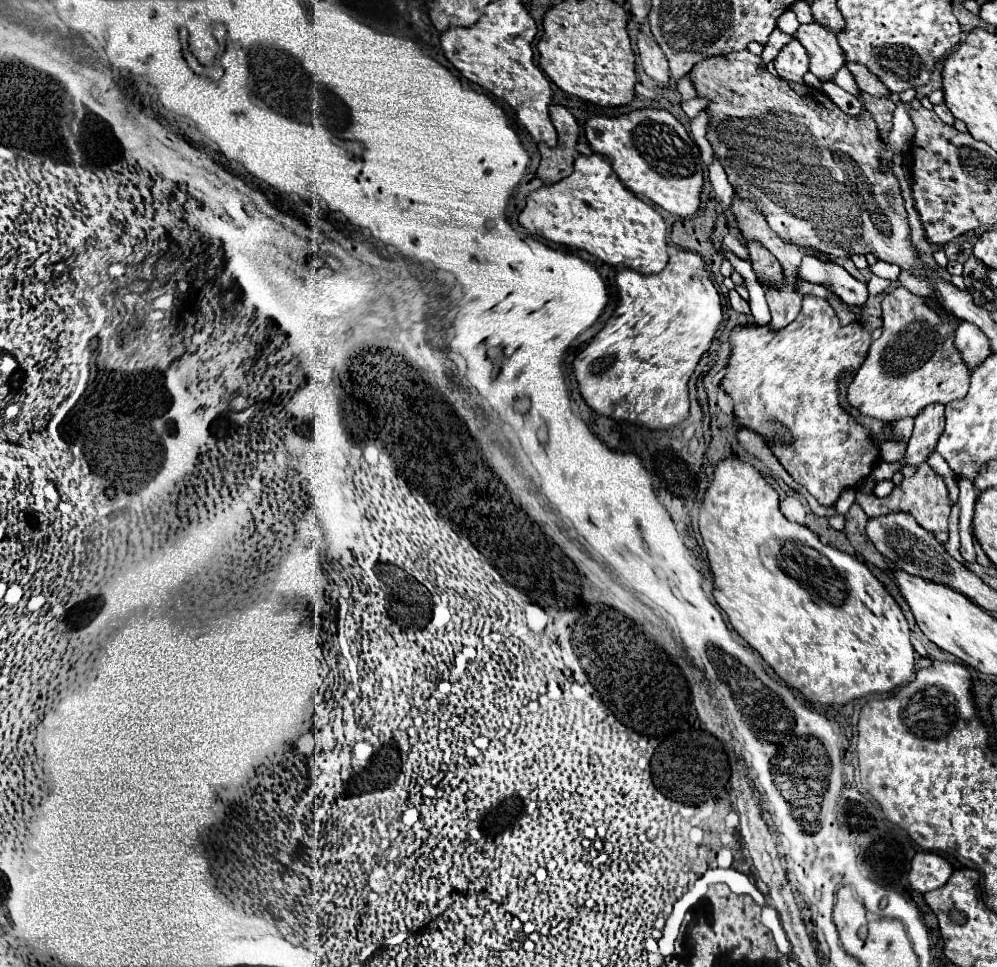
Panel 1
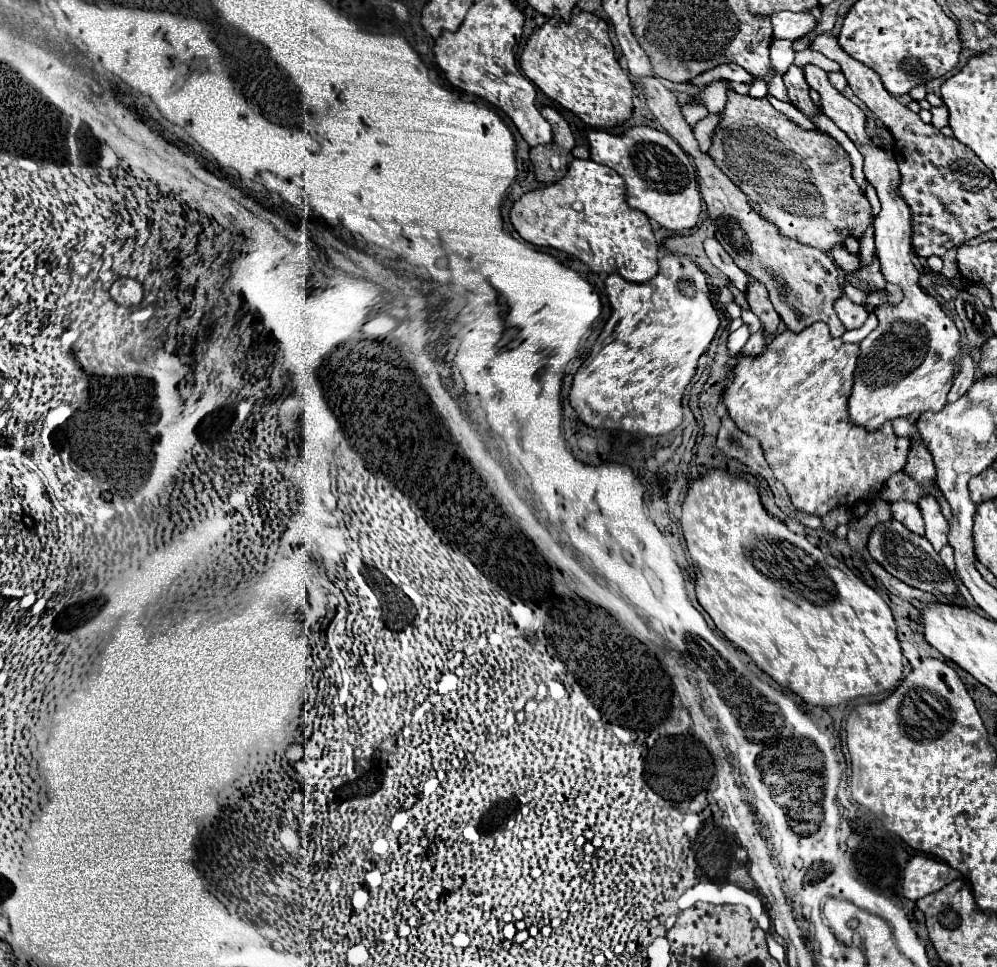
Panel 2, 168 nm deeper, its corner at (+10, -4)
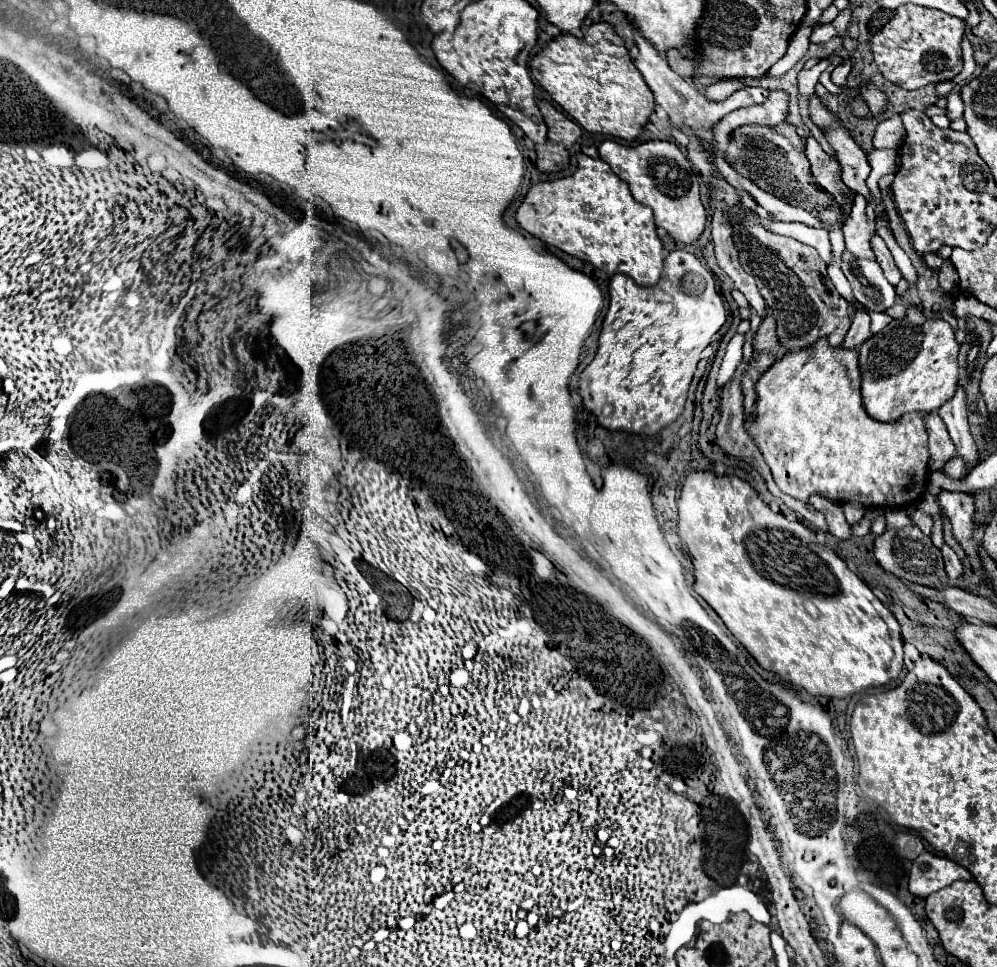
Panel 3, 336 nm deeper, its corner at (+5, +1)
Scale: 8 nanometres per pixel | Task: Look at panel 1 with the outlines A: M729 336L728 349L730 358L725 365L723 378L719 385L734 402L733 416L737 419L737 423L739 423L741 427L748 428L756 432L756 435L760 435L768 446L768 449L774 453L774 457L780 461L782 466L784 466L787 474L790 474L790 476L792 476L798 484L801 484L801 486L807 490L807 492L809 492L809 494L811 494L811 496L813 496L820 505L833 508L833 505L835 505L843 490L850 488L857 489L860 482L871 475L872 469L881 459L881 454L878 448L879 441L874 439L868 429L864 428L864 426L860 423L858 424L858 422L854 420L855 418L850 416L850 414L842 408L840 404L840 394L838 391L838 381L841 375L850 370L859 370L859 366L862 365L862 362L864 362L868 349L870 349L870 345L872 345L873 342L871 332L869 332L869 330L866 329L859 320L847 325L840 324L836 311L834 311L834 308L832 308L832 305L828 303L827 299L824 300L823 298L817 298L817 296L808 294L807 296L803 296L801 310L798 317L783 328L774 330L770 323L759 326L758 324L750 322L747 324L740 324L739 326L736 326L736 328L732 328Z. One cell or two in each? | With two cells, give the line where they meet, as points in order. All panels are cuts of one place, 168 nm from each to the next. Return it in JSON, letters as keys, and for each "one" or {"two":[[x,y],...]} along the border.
{"A":"one"}

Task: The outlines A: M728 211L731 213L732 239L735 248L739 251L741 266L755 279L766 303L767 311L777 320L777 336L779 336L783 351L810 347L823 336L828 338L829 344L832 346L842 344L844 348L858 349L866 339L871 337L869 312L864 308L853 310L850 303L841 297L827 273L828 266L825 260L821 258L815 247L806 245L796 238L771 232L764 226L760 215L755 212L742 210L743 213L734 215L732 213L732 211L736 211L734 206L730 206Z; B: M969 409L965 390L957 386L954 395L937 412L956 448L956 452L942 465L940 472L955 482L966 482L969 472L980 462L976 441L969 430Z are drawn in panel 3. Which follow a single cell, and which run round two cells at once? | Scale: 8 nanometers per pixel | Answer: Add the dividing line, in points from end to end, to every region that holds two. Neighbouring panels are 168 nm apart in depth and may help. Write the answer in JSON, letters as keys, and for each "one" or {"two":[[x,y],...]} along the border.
{"A":{"two":[[853,310],[851,321],[842,339],[842,343]]},"B":{"two":[[955,453],[958,453],[969,465],[973,464],[977,458]]}}

